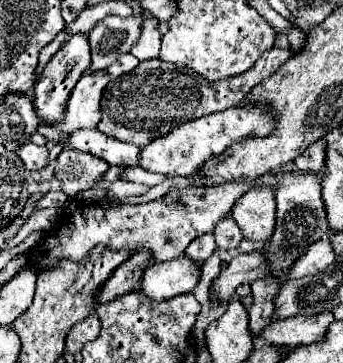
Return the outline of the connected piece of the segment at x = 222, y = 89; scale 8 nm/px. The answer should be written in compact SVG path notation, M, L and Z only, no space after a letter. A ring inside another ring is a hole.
M271 48L265 54L261 54L259 60L247 72L223 80L215 80L215 82L209 82L207 78L189 72L187 68L183 70L181 64L173 64L173 62L169 64L159 58L139 62L137 68L133 68L125 76L111 80L105 86L101 98L103 118L97 128L107 136L119 138L123 142L131 142L141 148L149 144L153 136L165 136L165 132L171 132L175 126L181 126L185 120L207 116L243 104L247 94L259 82L269 78L287 58L289 58L289 50Z

